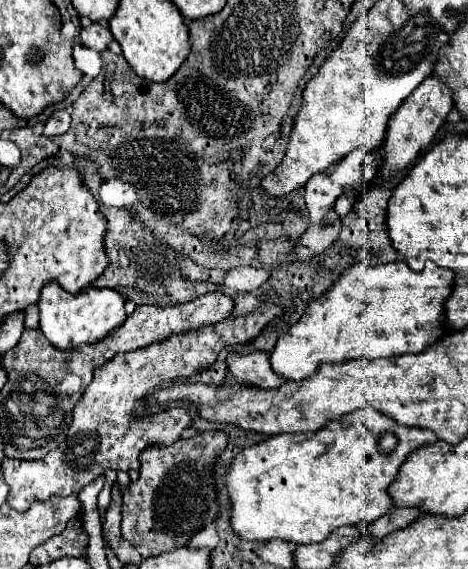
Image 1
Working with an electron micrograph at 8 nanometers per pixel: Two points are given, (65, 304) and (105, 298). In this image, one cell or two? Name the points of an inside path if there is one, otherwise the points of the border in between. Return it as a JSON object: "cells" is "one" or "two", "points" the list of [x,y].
{"cells":"one","points":[[71,315],[93,317]]}

